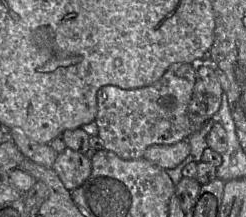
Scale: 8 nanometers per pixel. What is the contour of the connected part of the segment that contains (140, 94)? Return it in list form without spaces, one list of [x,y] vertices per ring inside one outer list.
[[[174,63],[158,81],[147,87],[101,87],[97,92],[98,111],[95,122],[104,149],[124,160],[136,160],[143,158],[146,149],[151,145],[172,145],[201,130],[203,125],[194,125],[188,113],[196,73],[195,64]]]

